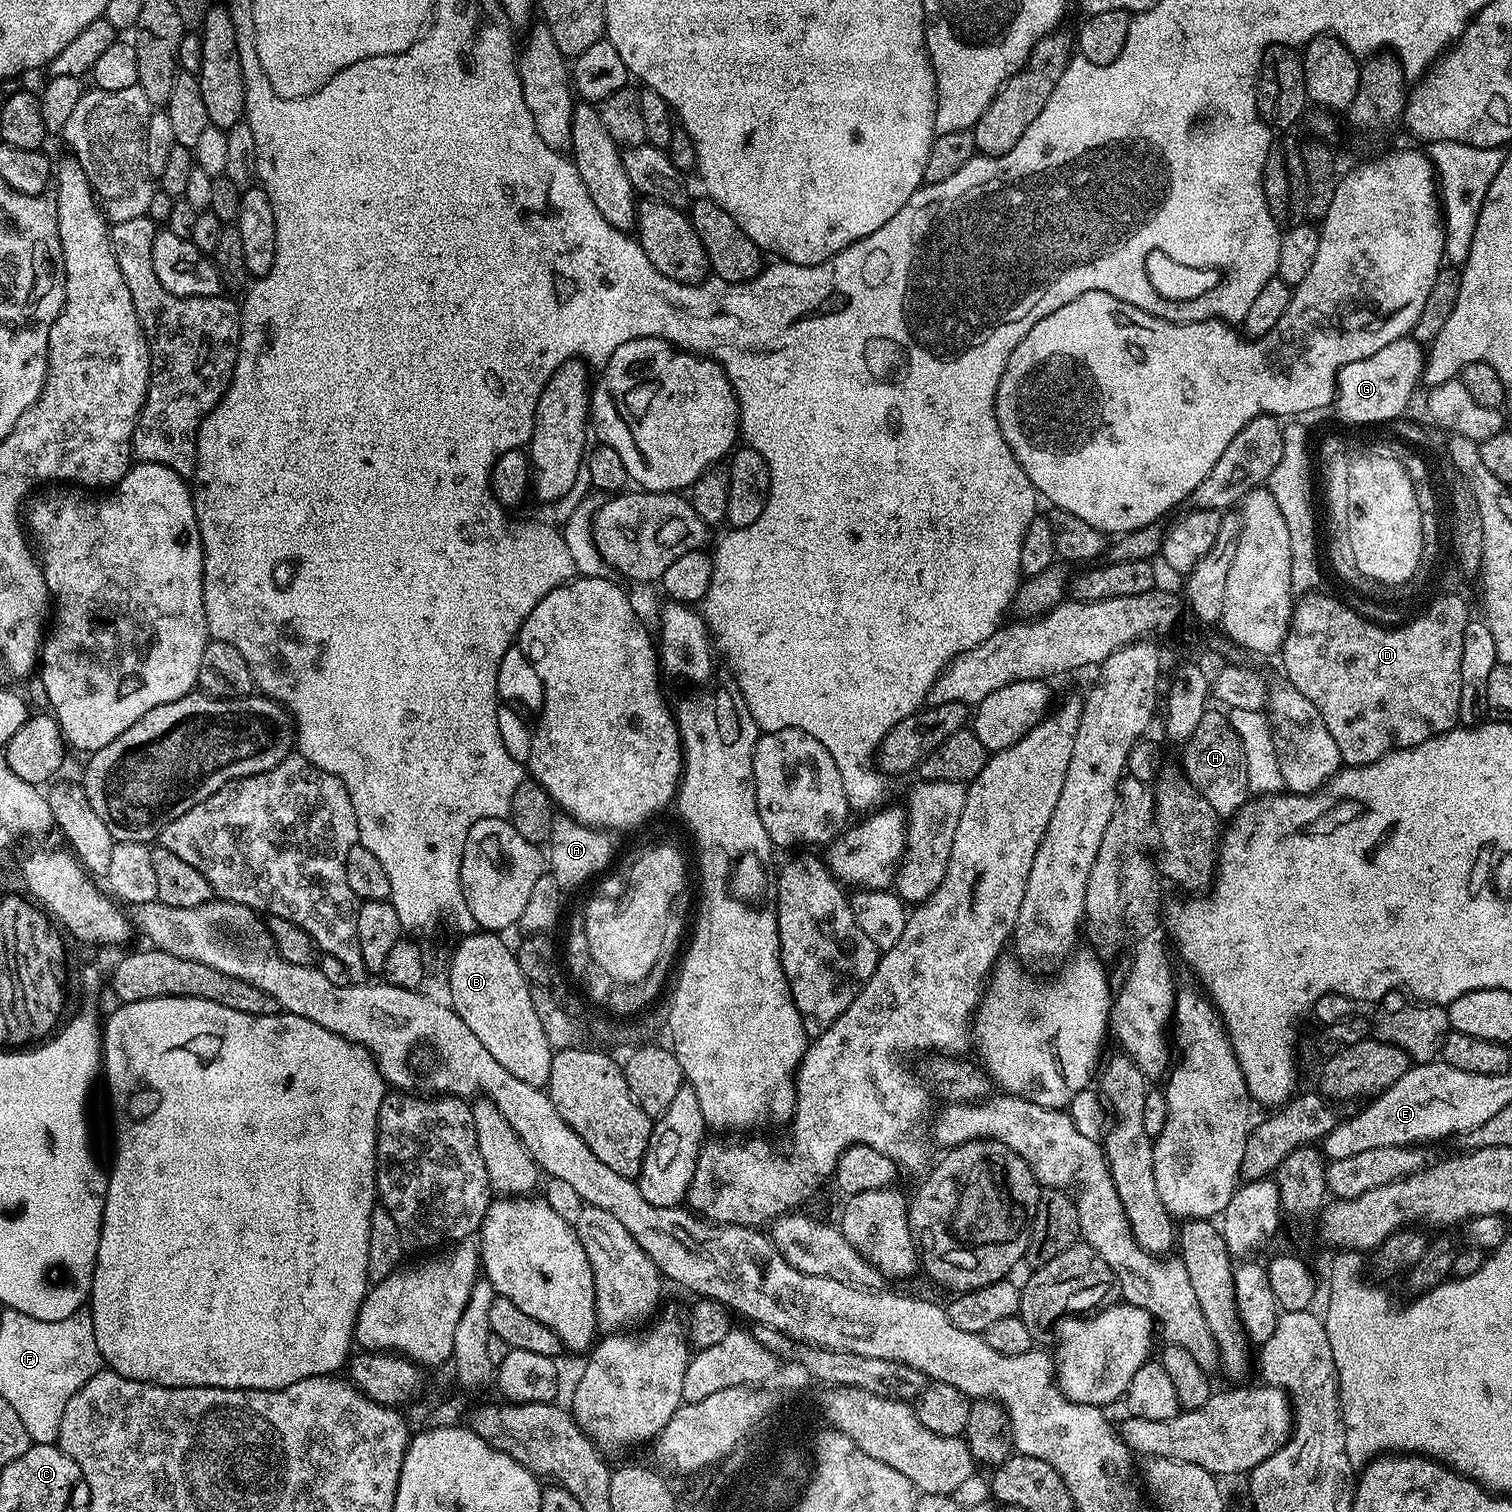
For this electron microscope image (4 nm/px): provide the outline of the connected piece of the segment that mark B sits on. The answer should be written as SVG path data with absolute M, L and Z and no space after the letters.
M476 930L453 950L448 964L450 1006L458 1018L474 1030L474 1038L478 1038L514 1078L522 1078L522 1082L530 1082L535 1088L544 1088L550 1078L554 1050L534 1012L533 985L522 974L515 951L500 939L497 933Z

